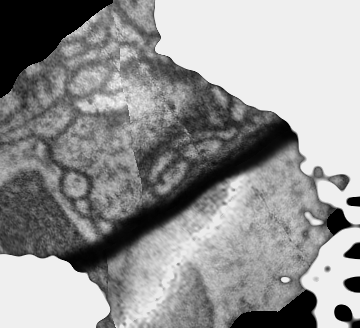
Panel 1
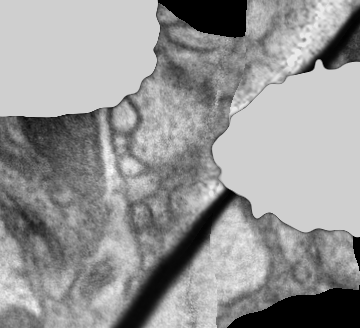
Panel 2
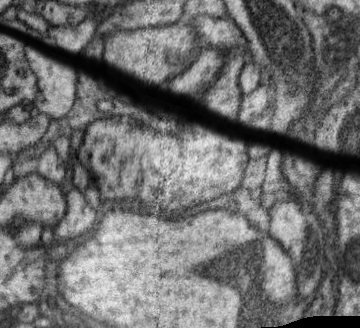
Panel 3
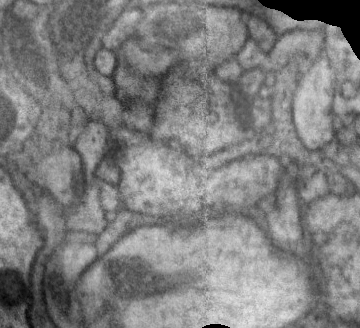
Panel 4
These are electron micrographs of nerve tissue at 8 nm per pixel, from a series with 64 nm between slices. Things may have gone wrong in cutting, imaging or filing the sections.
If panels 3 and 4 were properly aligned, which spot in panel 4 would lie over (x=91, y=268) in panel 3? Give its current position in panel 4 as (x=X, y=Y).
(x=273, y=285)

